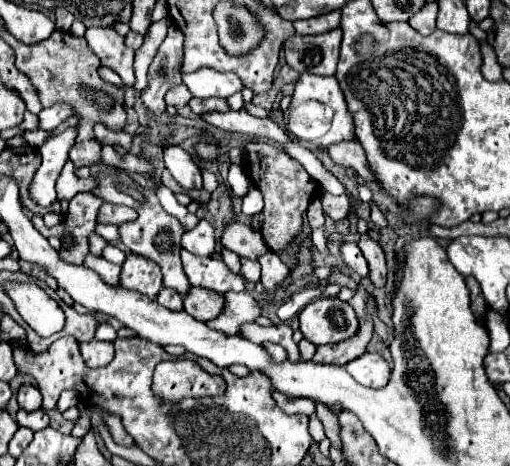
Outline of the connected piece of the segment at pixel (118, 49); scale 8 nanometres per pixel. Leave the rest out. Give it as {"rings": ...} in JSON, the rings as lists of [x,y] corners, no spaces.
{"rings":[[[89,27],[85,39],[93,53],[101,59],[101,65],[113,69],[123,79],[125,85],[135,83],[133,73],[135,51],[123,43],[125,37],[121,37],[113,27]]]}

